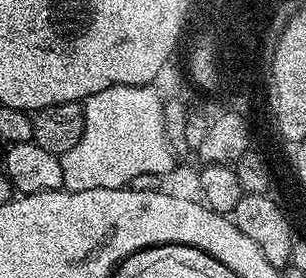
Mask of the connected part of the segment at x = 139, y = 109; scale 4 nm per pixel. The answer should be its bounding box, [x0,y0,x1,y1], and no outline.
[60,85,175,192]

